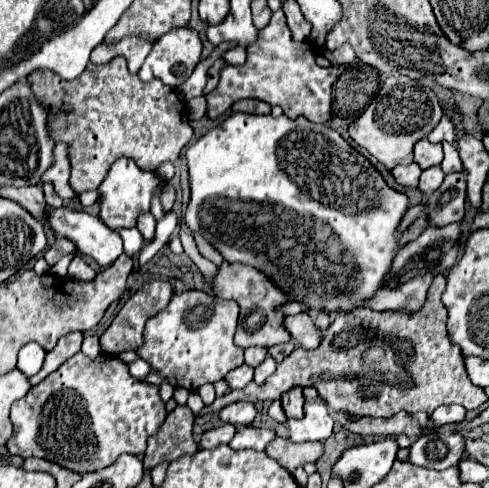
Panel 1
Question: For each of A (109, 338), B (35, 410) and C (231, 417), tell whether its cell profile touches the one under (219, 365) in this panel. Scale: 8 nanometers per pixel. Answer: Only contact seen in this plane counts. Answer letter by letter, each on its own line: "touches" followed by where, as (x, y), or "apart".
A: touches (150, 319)
B: touches (152, 383)
C: apart

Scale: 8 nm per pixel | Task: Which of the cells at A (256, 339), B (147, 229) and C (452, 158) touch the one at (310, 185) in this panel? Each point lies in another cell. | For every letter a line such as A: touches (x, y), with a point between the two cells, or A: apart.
A: touches (261, 274)
B: apart
C: apart

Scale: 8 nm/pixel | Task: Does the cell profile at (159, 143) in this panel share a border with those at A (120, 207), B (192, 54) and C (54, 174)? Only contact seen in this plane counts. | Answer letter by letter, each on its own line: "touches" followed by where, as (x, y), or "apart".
A: touches (131, 159)
B: touches (156, 78)
C: touches (70, 167)

